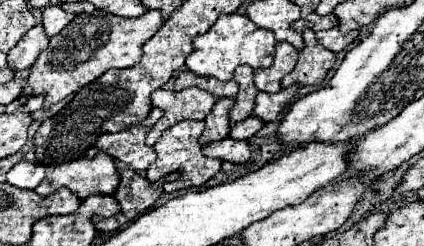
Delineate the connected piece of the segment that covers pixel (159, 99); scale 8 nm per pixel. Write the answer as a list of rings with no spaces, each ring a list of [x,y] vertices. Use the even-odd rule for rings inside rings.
[[[197,86],[185,88],[181,92],[161,88],[161,90],[155,90],[151,94],[151,104],[155,108],[161,108],[165,114],[147,132],[147,146],[153,146],[171,124],[177,124],[177,122],[187,120],[187,118],[205,120],[205,116],[211,112],[211,108],[215,104],[215,96],[197,88]]]

